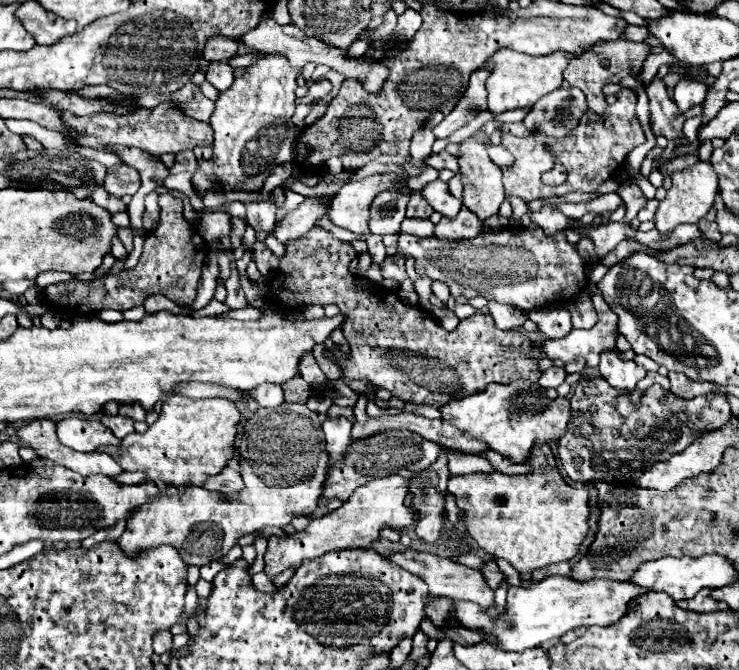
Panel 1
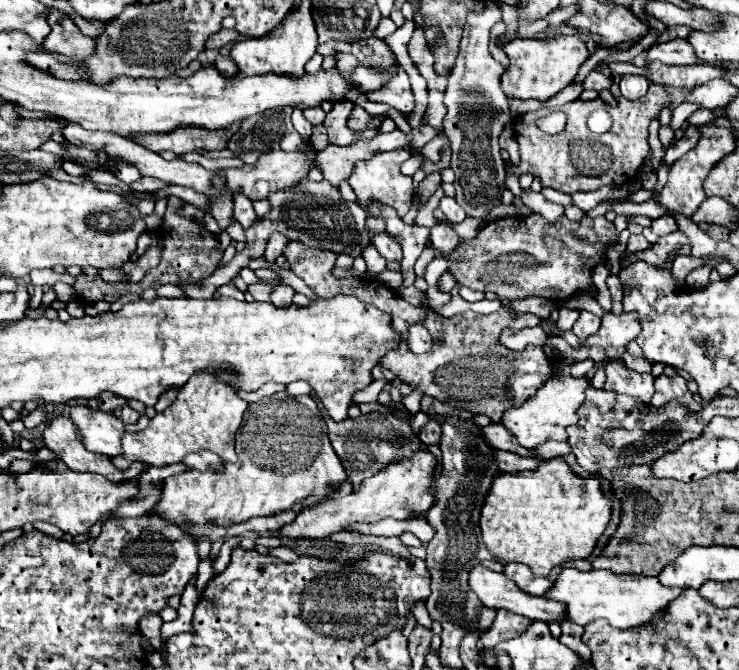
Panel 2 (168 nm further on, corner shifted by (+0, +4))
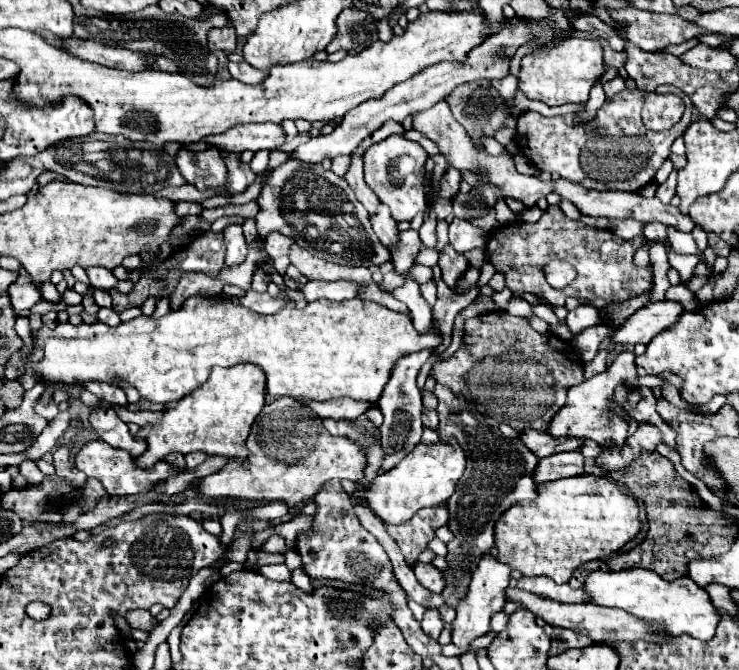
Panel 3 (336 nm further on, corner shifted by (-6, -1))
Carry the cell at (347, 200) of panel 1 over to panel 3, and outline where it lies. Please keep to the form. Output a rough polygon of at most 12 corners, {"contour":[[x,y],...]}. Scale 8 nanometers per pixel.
{"contour":[[400,134],[364,152],[364,182],[410,222],[428,154]]}

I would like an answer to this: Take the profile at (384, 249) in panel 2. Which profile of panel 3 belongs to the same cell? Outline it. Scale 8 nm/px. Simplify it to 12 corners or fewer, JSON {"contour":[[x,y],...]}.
{"contour":[[384,204],[370,218],[380,242],[398,242],[398,222]]}

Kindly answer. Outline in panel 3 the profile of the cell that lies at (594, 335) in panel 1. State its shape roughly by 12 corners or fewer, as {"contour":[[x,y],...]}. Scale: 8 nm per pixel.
{"contour":[[648,302],[612,332],[622,346],[648,344],[684,308]]}

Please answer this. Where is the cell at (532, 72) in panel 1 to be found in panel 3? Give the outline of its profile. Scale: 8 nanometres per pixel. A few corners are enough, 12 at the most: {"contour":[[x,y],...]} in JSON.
{"contour":[[566,38],[522,58],[520,90],[548,106],[586,102],[598,40]]}

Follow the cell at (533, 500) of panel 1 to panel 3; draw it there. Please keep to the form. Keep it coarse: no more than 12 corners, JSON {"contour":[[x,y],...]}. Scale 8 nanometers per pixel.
{"contour":[[580,474],[494,526],[496,558],[570,580],[640,530],[638,500]]}

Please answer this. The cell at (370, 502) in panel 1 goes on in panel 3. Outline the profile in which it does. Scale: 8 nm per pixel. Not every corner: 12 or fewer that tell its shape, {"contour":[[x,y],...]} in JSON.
{"contour":[[418,444],[352,496],[384,524],[444,506],[466,454]]}

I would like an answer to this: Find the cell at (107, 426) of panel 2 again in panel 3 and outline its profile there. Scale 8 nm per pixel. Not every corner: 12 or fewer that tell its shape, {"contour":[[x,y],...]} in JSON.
{"contour":[[96,408],[90,424],[100,440],[142,456],[146,442],[130,436],[114,408]]}

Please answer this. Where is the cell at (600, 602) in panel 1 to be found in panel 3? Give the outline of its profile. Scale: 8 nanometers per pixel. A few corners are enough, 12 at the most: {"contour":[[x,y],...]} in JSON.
{"contour":[[588,574],[594,604],[710,640],[720,620],[688,576]]}

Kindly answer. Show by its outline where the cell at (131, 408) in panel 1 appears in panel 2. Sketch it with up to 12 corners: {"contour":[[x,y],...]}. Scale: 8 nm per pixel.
{"contour":[[98,395],[98,407],[102,411],[120,409],[126,399],[108,395]]}

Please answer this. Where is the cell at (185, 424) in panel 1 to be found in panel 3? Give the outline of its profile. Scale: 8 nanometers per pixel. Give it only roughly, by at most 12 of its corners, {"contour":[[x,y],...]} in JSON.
{"contour":[[258,366],[214,368],[208,382],[138,430],[134,460],[172,452],[244,460],[266,402]]}

